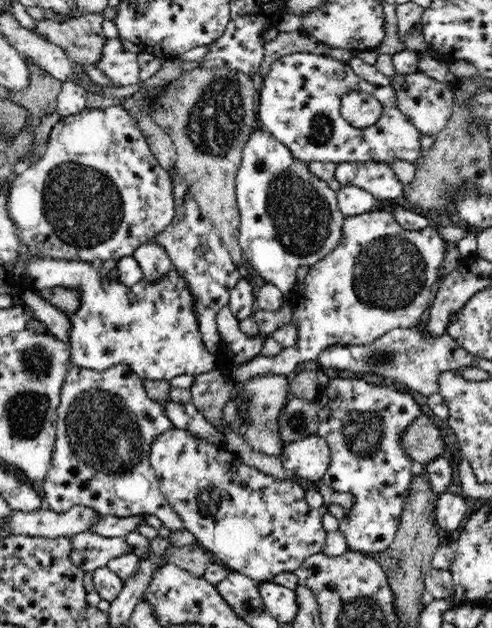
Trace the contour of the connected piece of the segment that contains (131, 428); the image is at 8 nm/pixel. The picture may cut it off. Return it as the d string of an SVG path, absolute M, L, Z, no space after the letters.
M124 364L112 366L106 371L82 369L73 366L66 373L57 408L57 438L50 468L40 484L48 506L53 511L65 513L71 506L93 508L100 515L116 517L154 514L171 532L184 530L184 523L159 487L158 477L150 465L151 444L160 434L174 428L165 415L160 402L152 400L144 388L142 378L132 373Z

